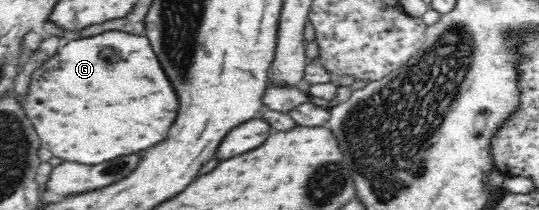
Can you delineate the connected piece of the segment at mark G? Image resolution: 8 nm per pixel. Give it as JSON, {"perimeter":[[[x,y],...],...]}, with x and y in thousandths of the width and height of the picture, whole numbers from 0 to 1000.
{"perimeter":[[[208,143],[200,152],[189,152],[186,167],[163,181],[147,181],[139,190],[113,186],[113,219],[106,233],[104,257],[95,267],[87,290],[78,300],[58,357],[54,443],[48,462],[48,481],[43,486],[41,510],[48,529],[48,548],[56,557],[67,629],[74,638],[78,657],[78,686],[89,695],[104,752],[115,752],[122,771],[148,771],[148,781],[186,781],[186,771],[197,771],[197,762],[208,762],[215,743],[226,743],[226,733],[245,733],[245,724],[256,724],[256,714],[267,714],[267,705],[278,705],[286,686],[293,686],[297,667],[308,657],[323,562],[327,562],[327,533],[330,533],[330,467],[293,295],[293,276],[286,267],[282,229],[278,229],[278,200],[275,181],[267,171],[252,171],[250,157],[237,162],[237,152],[223,152],[219,143]]]}

